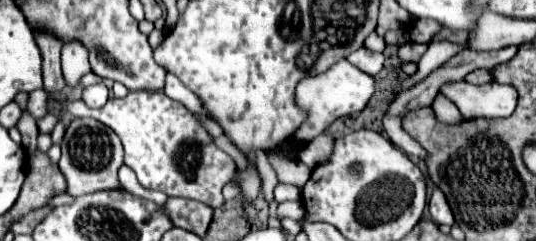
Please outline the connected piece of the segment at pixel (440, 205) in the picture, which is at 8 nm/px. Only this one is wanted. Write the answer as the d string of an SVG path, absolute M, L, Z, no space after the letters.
M435 189L433 195L431 195L431 201L429 201L429 213L431 213L431 219L441 225L441 223L447 223L447 225L453 225L453 213L451 213L451 207L443 195L443 191Z

